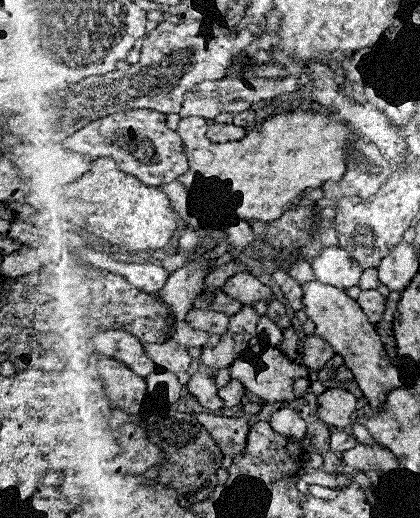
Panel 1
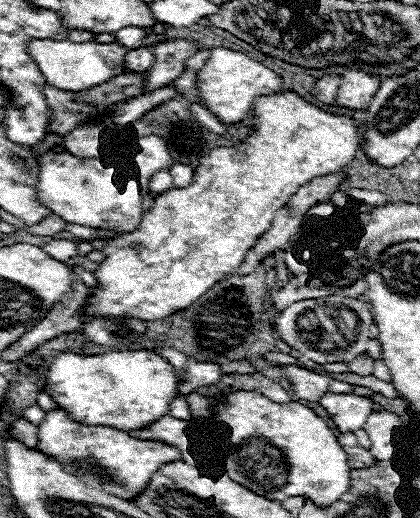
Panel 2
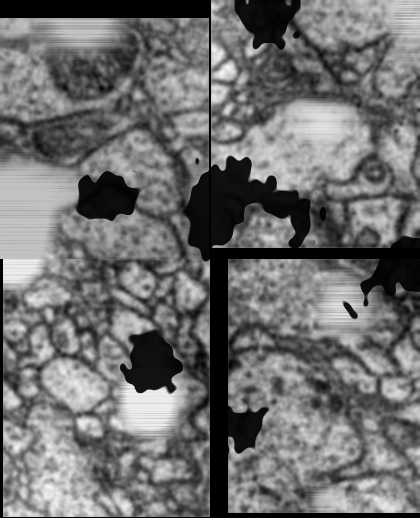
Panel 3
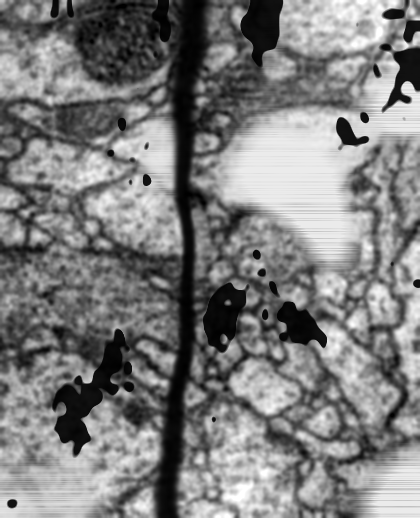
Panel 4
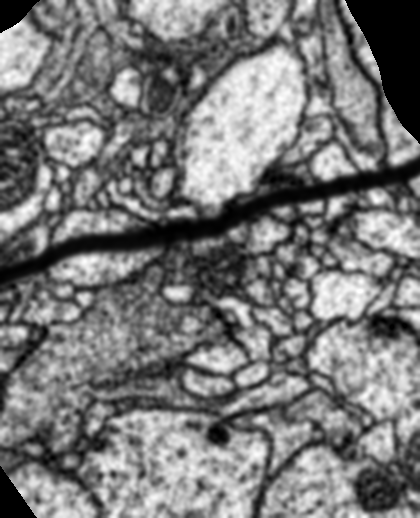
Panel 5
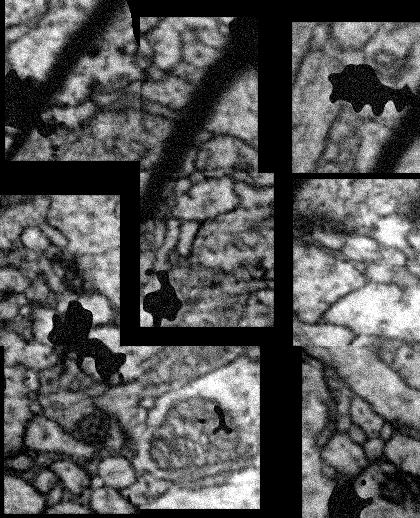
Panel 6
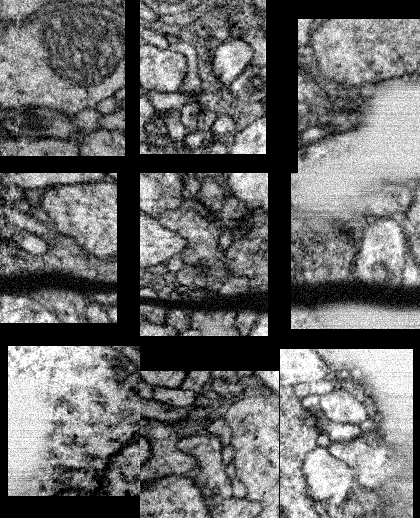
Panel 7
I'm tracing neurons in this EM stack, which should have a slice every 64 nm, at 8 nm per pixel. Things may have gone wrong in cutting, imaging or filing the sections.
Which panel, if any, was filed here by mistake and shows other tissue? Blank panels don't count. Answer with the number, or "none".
2

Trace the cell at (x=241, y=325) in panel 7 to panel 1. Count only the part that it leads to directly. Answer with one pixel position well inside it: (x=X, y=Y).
(x=242, y=336)

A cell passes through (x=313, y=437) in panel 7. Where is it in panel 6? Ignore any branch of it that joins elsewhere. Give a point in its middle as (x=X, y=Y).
(x=104, y=257)

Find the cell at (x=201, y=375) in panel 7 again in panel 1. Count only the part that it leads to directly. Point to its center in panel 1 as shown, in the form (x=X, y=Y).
(x=172, y=356)

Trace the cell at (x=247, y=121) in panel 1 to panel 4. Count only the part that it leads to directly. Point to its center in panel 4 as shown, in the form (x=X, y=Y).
(x=220, y=120)

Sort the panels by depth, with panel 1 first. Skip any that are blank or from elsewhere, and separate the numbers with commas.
1, 6, 3, 4, 5, 7

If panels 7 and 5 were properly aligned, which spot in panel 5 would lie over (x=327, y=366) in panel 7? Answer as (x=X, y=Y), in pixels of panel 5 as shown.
(x=384, y=274)

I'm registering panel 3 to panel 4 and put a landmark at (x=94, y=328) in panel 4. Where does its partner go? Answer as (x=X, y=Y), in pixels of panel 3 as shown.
(x=304, y=323)

